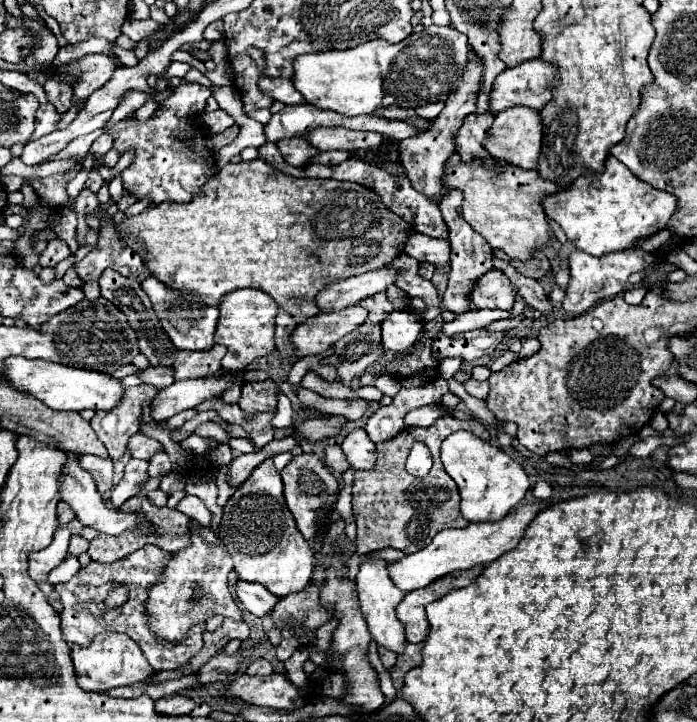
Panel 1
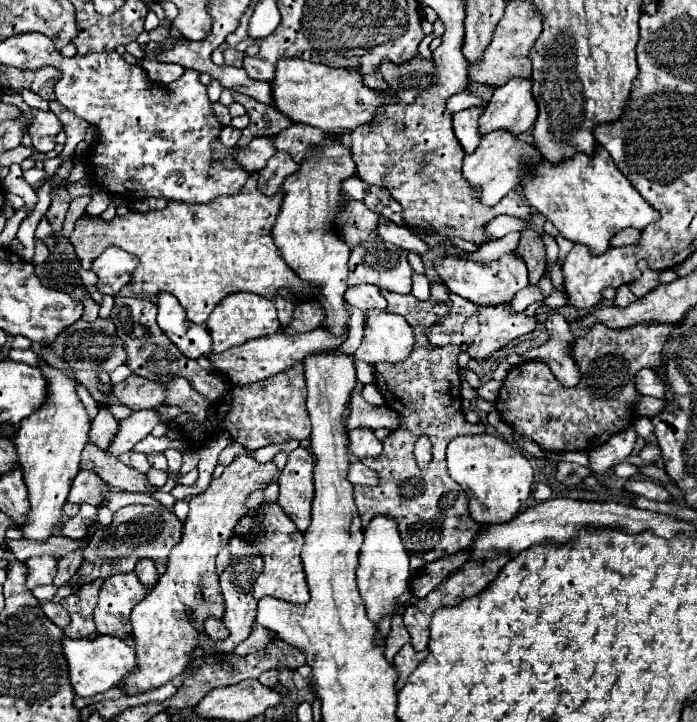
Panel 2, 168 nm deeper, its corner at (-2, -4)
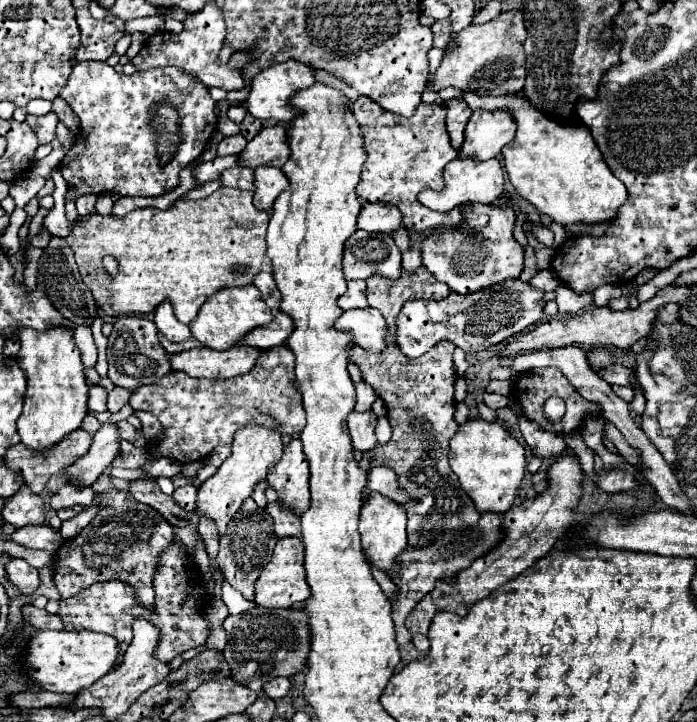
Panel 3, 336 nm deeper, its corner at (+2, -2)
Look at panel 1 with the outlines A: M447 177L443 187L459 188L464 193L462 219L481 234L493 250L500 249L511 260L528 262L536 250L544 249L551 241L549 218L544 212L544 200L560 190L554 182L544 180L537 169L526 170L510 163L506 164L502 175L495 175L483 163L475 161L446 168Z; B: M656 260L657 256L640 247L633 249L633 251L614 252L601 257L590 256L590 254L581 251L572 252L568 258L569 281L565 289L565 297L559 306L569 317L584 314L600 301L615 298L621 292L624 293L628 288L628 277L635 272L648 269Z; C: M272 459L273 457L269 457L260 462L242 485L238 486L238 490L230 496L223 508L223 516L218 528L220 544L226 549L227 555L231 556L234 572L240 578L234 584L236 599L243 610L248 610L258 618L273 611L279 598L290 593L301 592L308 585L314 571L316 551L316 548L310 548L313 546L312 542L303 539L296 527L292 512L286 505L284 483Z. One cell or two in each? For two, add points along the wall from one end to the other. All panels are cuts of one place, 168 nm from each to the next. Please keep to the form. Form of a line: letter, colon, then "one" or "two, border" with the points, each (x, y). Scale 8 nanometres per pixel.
A: one
B: one
C: two, border (239, 580), (244, 579), (260, 583), (278, 598)

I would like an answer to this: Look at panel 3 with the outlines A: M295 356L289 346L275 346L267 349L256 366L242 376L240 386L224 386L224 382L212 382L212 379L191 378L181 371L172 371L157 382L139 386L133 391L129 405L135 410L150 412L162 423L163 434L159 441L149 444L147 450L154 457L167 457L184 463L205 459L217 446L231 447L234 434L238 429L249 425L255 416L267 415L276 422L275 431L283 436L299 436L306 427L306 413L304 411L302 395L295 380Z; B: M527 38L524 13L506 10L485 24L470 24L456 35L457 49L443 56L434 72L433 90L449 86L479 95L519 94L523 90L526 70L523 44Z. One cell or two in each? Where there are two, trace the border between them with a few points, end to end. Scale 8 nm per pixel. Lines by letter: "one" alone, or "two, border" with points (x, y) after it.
A: one
B: one

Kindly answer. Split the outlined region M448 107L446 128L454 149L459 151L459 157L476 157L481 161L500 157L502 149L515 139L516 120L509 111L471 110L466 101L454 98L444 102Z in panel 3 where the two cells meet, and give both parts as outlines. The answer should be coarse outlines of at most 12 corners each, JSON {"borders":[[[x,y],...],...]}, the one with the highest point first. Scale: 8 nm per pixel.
{"borders":[[[463,99],[445,101],[447,132],[453,148],[464,144],[472,110]],[[473,110],[459,157],[496,159],[515,139],[509,111]]]}

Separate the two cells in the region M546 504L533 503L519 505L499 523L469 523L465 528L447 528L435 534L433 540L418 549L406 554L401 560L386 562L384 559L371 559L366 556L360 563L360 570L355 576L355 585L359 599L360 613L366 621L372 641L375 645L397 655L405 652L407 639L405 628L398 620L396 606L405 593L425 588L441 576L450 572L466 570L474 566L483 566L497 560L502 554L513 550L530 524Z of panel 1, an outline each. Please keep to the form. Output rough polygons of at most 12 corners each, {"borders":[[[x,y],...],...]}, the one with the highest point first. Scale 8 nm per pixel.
{"borders":[[[519,505],[499,523],[441,530],[387,564],[402,592],[513,550],[545,507]],[[366,556],[355,585],[373,643],[397,655],[406,649],[395,610],[405,593],[389,562]]]}

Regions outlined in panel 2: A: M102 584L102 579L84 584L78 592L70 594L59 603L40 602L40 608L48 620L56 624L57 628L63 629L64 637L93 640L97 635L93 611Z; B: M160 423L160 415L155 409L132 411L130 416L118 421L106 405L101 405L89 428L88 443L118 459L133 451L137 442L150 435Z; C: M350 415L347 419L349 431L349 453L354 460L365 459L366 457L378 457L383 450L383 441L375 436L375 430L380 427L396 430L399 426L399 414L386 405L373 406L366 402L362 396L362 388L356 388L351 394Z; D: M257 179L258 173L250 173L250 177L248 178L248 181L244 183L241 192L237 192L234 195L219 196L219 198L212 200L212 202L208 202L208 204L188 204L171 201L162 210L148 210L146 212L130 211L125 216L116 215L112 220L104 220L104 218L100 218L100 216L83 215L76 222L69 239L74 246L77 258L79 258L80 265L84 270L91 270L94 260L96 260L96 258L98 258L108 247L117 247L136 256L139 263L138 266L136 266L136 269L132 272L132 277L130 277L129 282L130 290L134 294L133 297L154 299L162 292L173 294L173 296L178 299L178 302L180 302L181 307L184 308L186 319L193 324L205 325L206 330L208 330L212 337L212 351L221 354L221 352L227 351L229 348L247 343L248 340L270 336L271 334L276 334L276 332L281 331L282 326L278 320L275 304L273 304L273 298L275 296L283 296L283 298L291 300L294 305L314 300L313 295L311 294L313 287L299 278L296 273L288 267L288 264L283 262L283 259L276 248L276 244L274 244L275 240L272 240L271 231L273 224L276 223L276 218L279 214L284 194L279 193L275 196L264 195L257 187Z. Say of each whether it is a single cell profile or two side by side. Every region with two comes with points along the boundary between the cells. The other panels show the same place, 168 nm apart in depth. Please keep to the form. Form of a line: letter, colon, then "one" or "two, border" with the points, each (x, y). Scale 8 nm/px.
A: two, border (58, 603), (67, 611), (70, 618), (63, 629)
B: two, border (118, 421), (115, 434), (104, 450)
C: two, border (374, 430), (370, 427), (358, 426), (353, 427), (349, 431)
D: two, border (272, 299), (252, 291), (230, 293), (211, 310), (205, 319), (205, 324)

